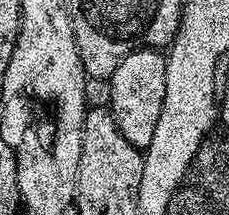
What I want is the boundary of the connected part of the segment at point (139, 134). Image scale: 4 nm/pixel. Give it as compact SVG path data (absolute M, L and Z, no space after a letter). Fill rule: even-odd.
M144 46L128 54L109 78L111 116L117 122L121 134L125 134L125 139L140 150L146 150L149 142L153 142L157 118L161 118L161 106L165 102L166 65L167 58L162 51Z

